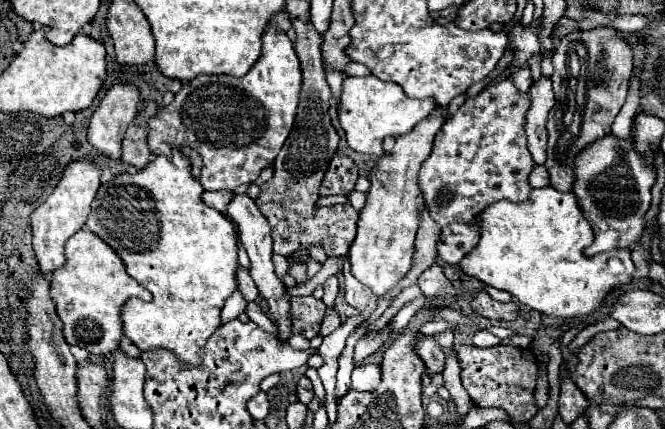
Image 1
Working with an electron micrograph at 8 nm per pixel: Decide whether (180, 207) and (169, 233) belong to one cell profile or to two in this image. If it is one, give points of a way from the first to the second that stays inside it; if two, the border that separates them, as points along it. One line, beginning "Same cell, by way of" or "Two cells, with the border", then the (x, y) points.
Same cell, by way of (184, 219), (176, 226)

